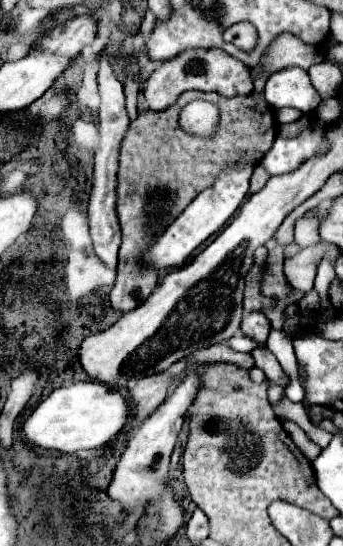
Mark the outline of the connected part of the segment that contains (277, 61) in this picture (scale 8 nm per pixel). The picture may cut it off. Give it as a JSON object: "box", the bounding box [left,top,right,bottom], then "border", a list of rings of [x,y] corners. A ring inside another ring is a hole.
{"box":[252,34,321,94],"border":[[[281,34],[271,46],[269,52],[265,54],[265,58],[261,60],[261,64],[265,66],[263,76],[259,78],[259,82],[254,82],[254,90],[252,94],[261,93],[264,90],[265,80],[269,74],[283,70],[287,66],[301,66],[301,68],[309,68],[317,62],[321,62],[321,54],[317,52],[317,48],[303,44],[299,38],[291,36],[291,34]]]}

